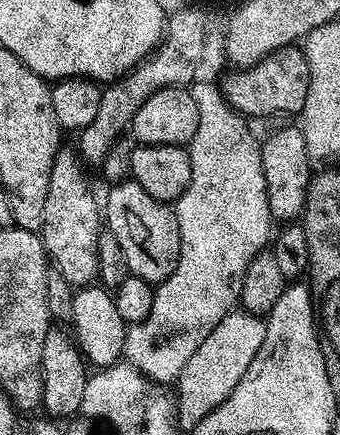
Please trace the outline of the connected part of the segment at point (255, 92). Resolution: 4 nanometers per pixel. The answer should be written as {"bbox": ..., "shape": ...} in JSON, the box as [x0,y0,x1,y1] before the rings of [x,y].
{"bbox":[226,45,310,119],"shape":[[[293,45],[278,49],[273,55],[267,55],[261,63],[241,70],[226,87],[226,98],[239,114],[260,119],[263,115],[299,116],[306,105],[306,93],[310,93],[310,65],[303,50]]]}

